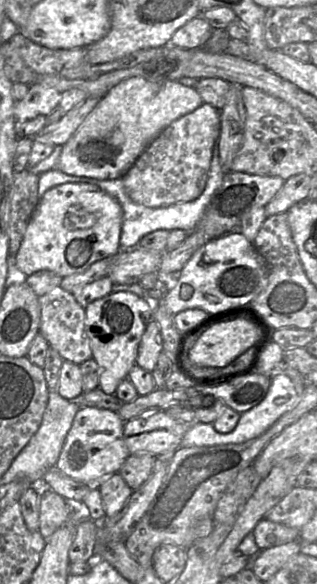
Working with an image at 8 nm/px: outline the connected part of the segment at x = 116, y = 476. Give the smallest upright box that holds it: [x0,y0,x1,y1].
[86,473,133,517]

